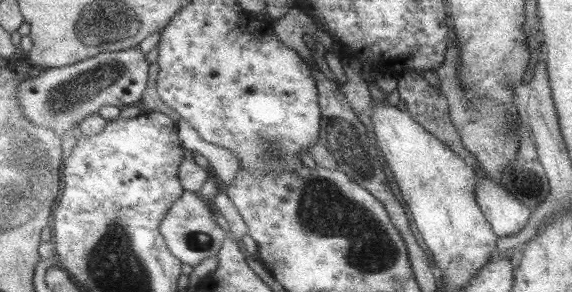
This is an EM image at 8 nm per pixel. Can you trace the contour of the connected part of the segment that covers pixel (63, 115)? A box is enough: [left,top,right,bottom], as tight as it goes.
[18,46,150,138]

